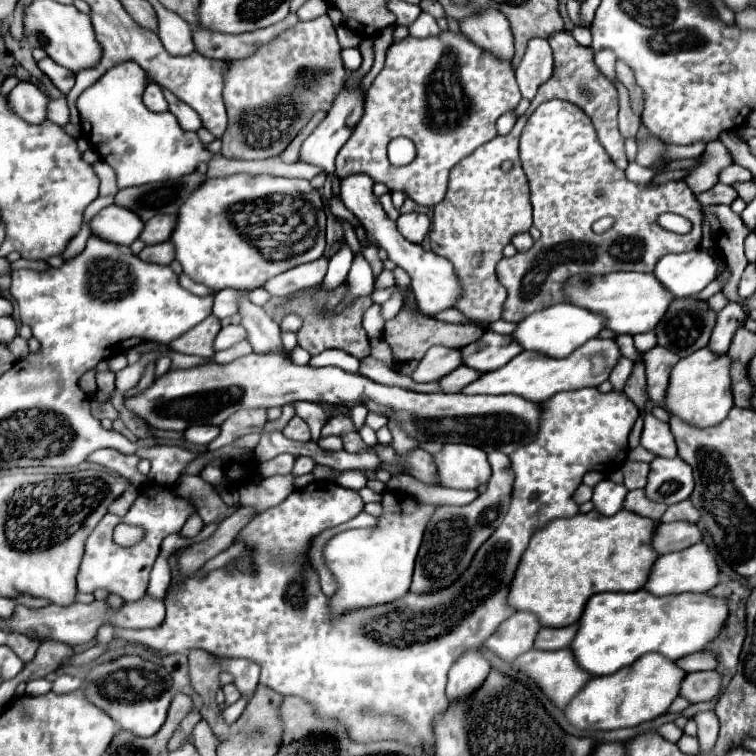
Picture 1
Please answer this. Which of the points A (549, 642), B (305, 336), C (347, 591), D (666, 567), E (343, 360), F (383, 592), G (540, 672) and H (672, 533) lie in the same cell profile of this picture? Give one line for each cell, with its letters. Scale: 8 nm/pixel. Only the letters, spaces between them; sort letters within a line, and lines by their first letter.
A
B
C F
D
E
G
H

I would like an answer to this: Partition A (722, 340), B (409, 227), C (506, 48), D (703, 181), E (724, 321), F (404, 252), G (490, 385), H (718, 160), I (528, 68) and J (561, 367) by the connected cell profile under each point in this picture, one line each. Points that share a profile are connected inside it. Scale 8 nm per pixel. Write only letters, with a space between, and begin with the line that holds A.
A E
B
C
D H
F
G J
I

